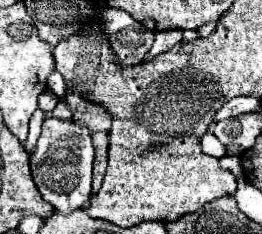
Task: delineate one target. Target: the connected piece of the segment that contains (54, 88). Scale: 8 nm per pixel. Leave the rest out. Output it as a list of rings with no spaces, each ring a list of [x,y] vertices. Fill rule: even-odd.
[[[56,70],[50,74],[47,80],[47,88],[60,99],[63,98],[67,92],[67,86],[63,80],[63,77]]]

